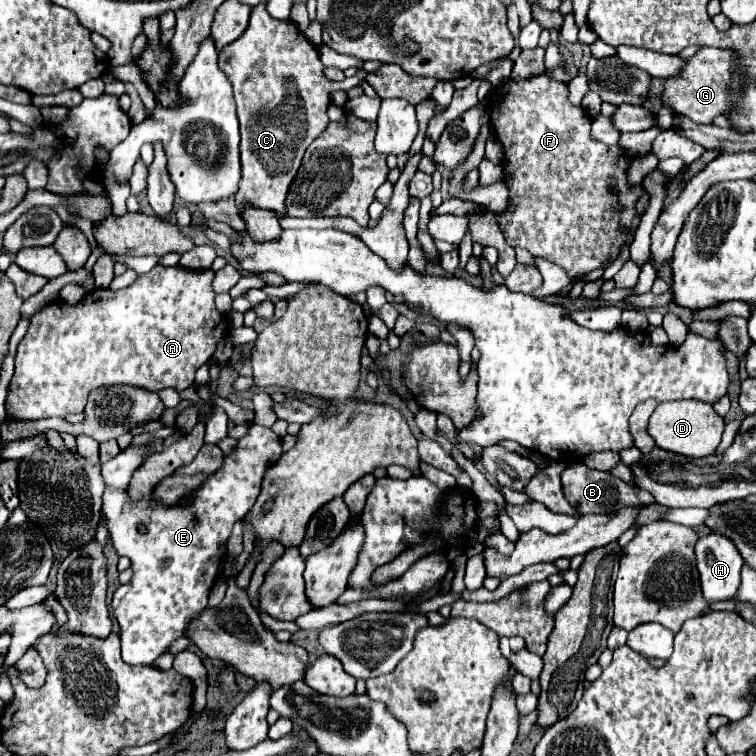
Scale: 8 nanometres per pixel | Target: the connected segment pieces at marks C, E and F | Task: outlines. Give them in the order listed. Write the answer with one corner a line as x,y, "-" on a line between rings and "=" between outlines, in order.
257,5
251,11
245,33
219,51
219,67
233,83
241,123
241,179
237,205
251,201
251,205
285,215
285,197
299,171
303,153
329,123
329,91
349,91
365,80
367,72
359,69
354,76
340,82
325,79
317,49
293,21
269,17
265,5
=
251,423
247,435
237,439
237,447
223,457
223,465
217,473
209,475
191,501
185,505
165,505
153,493
133,501
129,491
107,487
103,493
103,517
107,521
107,529
111,533
111,543
117,555
125,555
131,559
133,579
127,585
121,585
113,595
113,615
121,627
121,649
123,661
129,665
151,665
175,639
183,635
187,623
195,619
201,609
207,607
207,595
213,583
219,577
219,567
223,563
221,547
227,543
235,521
241,521
247,511
253,507
255,499
261,491
261,481
265,471
279,461
283,455
283,443
269,427
261,427
=
537,75
521,81
519,91
513,91
511,85
505,83
505,95
495,95
491,103
491,123
505,149
503,183
509,187
509,207
497,213
497,223
507,243
563,267
571,279
607,267
621,253
627,233
635,235
639,227
641,219
635,205
643,195
643,187
631,185
627,169
617,167
619,157
613,157
607,145
591,139
591,117
583,107
575,107
569,101
567,83

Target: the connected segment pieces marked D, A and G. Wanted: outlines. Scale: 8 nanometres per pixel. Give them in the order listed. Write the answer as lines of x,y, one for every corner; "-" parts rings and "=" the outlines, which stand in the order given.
683,399
683,401
663,401
657,405
653,415
649,417
647,433
655,439
657,447
665,451
673,451
687,457
707,457
707,453
715,453
721,443
725,421
713,411
709,403
=
155,265
147,275
125,289
95,289
77,305
57,301
31,317
27,335
21,339
15,357
15,375
11,379
7,415
21,421
45,417
65,417
67,413
83,413
91,389
103,385
135,385
149,391
173,387
183,391
193,385
195,371
205,365
217,347
217,341
227,335
229,323
215,309
215,293
211,289
213,271
191,271
183,267
=
703,47
699,53
695,53
695,57
687,61
679,77
665,81
665,93
661,95
663,105
673,107
677,113
701,125
711,125
717,115
729,115
735,109
735,103
729,97
729,91
731,91
729,71
735,65
735,61
737,61
737,55
731,49

